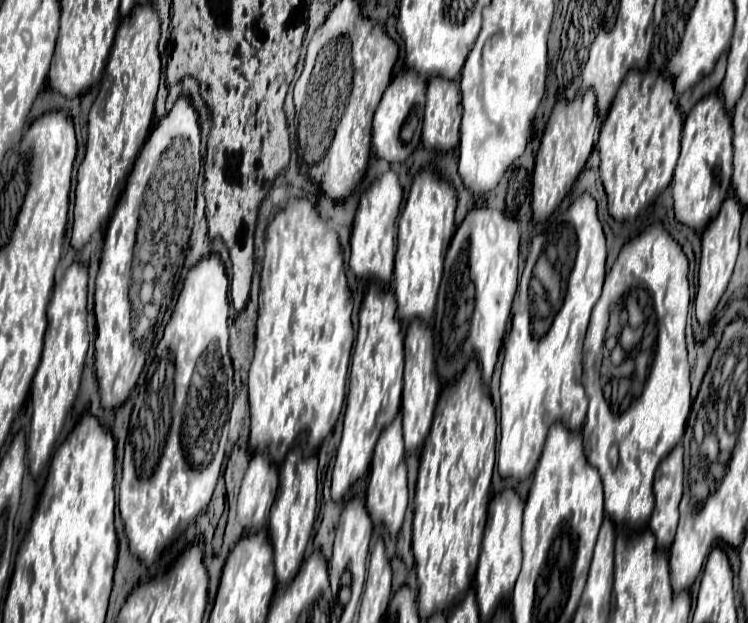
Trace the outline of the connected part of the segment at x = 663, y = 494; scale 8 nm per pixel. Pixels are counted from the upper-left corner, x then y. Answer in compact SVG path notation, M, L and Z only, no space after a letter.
M682 444L674 446L670 456L662 460L658 472L654 476L654 512L650 516L650 530L656 536L658 548L670 548L678 524L678 504L682 498L682 482L684 482L684 450Z

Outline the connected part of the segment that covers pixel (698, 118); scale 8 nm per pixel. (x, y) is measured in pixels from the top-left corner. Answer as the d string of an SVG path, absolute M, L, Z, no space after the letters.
M708 94L690 110L690 114L684 120L682 150L680 150L680 158L678 158L678 164L674 170L674 178L672 178L672 198L674 198L674 210L676 210L678 222L702 232L706 228L706 224L718 214L722 200L728 196L730 176L732 176L732 126L730 126L730 118L724 110L722 100L716 94Z

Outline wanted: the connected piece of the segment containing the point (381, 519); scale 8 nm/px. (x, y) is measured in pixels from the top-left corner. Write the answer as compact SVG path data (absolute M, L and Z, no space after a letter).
M396 414L390 426L386 426L376 442L372 466L370 466L370 482L366 492L366 508L372 516L372 522L384 524L394 538L400 532L404 512L408 504L408 488L406 488L406 462L404 462L404 440L402 440L402 415Z

